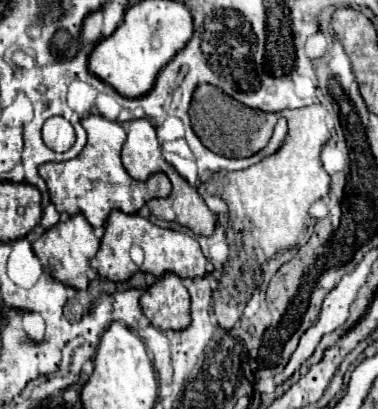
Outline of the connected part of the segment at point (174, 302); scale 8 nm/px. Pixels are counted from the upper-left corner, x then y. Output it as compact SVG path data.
M164 274L162 280L144 290L140 298L146 318L162 330L184 330L190 326L190 294L176 274Z

